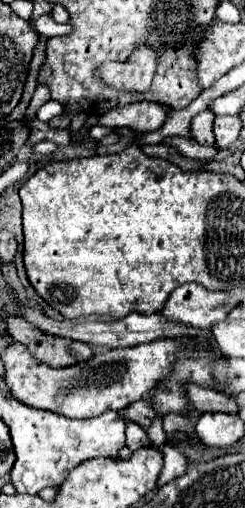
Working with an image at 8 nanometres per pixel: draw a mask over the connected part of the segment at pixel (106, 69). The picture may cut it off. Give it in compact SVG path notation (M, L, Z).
M138 43L128 61L105 63L96 71L104 84L126 91L146 91L148 79L154 77L160 61L160 51L150 43Z

